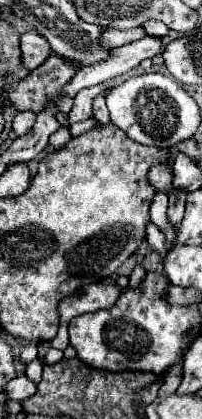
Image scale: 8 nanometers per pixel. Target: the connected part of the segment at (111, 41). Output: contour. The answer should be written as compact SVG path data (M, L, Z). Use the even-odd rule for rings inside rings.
M142 26L132 28L132 30L114 30L114 28L108 28L108 32L102 38L102 44L108 46L108 48L118 48L118 46L136 42L136 40L140 40L144 36L146 36L146 30Z

